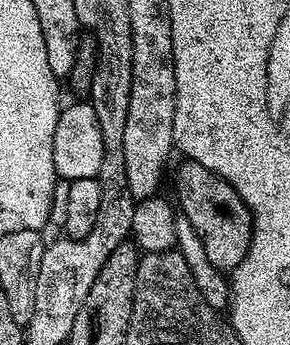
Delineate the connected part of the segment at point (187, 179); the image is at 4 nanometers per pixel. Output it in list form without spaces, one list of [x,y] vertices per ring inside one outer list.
[[[193,160],[180,163],[179,171],[175,174],[175,192],[179,196],[177,204],[182,217],[187,218],[196,229],[197,236],[201,236],[201,244],[205,244],[205,253],[213,266],[224,272],[234,272],[251,247],[251,208],[245,204],[233,184],[229,184],[217,172],[209,172],[205,164],[197,164]]]

